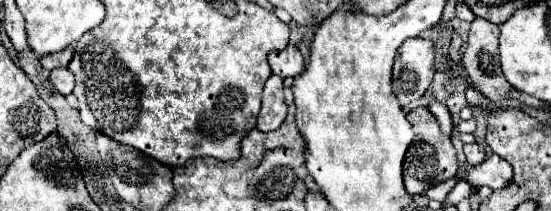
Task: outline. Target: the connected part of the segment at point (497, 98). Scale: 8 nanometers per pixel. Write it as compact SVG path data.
M475 19L471 23L469 41L461 57L461 63L465 65L469 83L479 93L483 93L493 103L505 103L513 87L505 81L499 65L497 37L499 37L499 27L495 23L485 19Z

